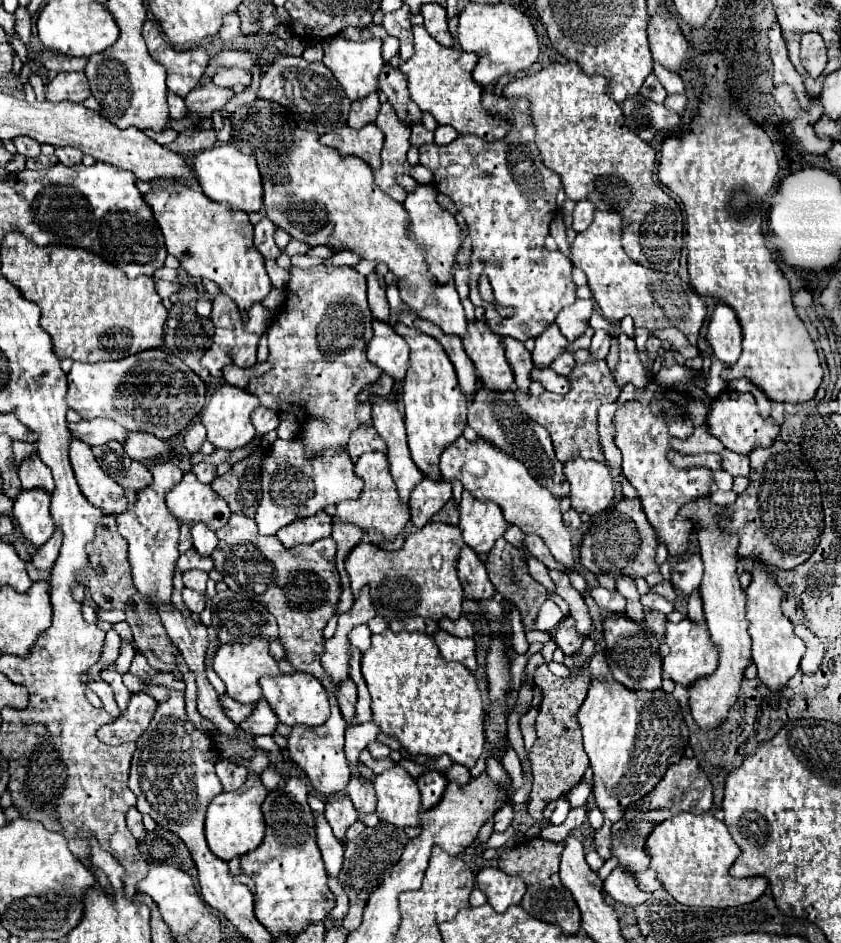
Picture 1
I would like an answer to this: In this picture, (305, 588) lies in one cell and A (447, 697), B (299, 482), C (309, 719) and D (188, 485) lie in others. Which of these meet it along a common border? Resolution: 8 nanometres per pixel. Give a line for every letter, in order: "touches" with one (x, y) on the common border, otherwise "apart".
A: apart
B: touches (259, 531)
C: touches (314, 677)
D: touches (225, 523)

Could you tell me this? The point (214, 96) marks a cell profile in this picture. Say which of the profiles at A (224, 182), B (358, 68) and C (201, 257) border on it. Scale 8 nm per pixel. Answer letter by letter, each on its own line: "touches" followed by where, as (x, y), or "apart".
A: apart
B: apart
C: apart

